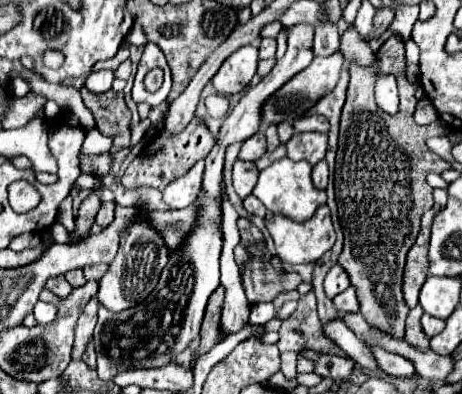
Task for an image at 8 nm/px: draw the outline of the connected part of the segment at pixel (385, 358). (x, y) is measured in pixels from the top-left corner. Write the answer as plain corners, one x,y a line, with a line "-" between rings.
371,346
371,350
373,350
373,356
377,358
379,366
387,374
393,374
393,376
415,376
415,366
407,358
403,358
399,354
393,354
393,352
385,352
385,350
377,348
377,346

